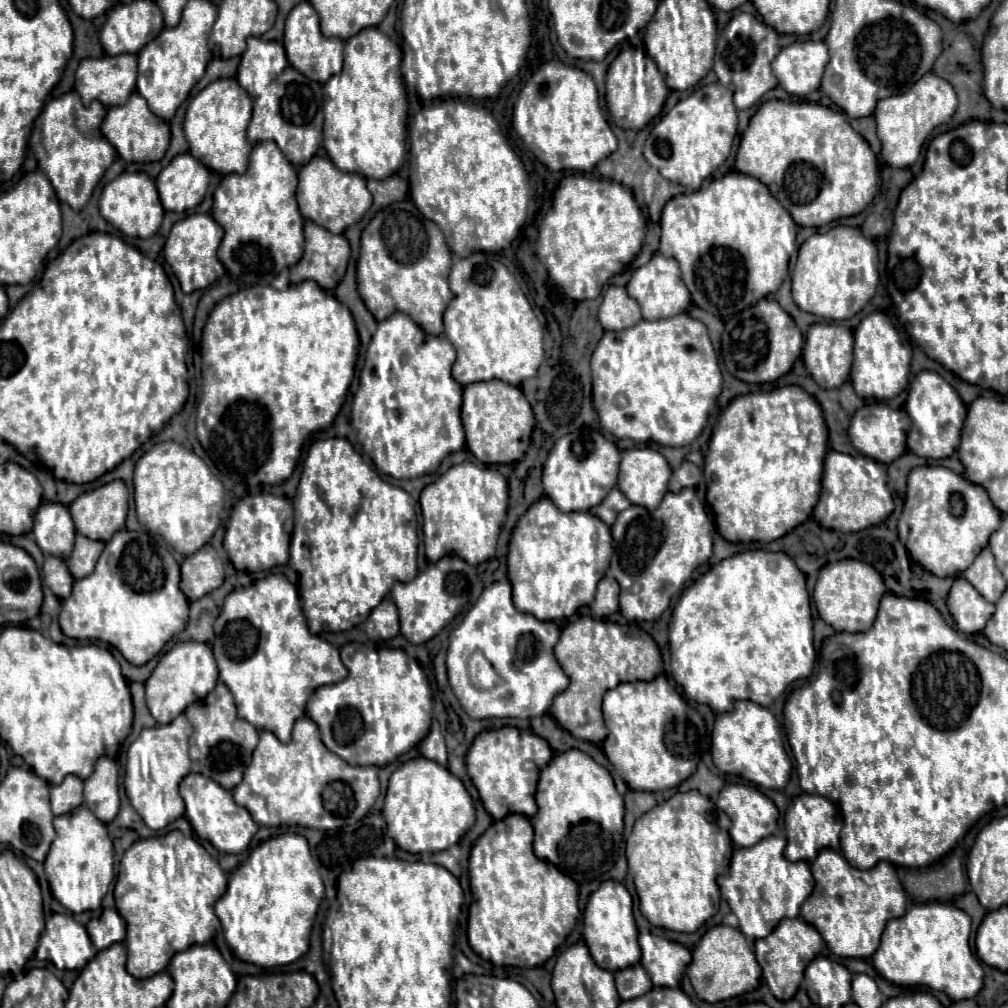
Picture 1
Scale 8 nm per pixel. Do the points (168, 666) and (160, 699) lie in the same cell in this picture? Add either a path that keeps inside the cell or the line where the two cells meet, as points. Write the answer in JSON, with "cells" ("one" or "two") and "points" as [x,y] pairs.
{"cells":"one","points":[[164,683]]}

